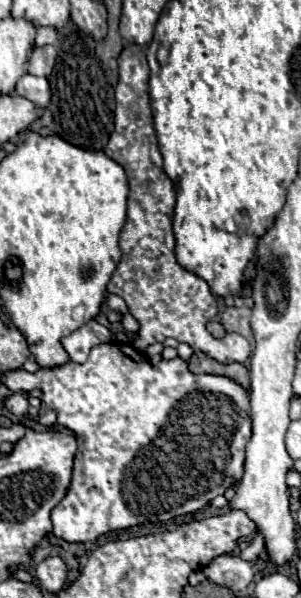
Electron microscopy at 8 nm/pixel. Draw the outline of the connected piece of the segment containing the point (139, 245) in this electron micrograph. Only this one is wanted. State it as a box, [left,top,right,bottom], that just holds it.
[106,43,250,363]

